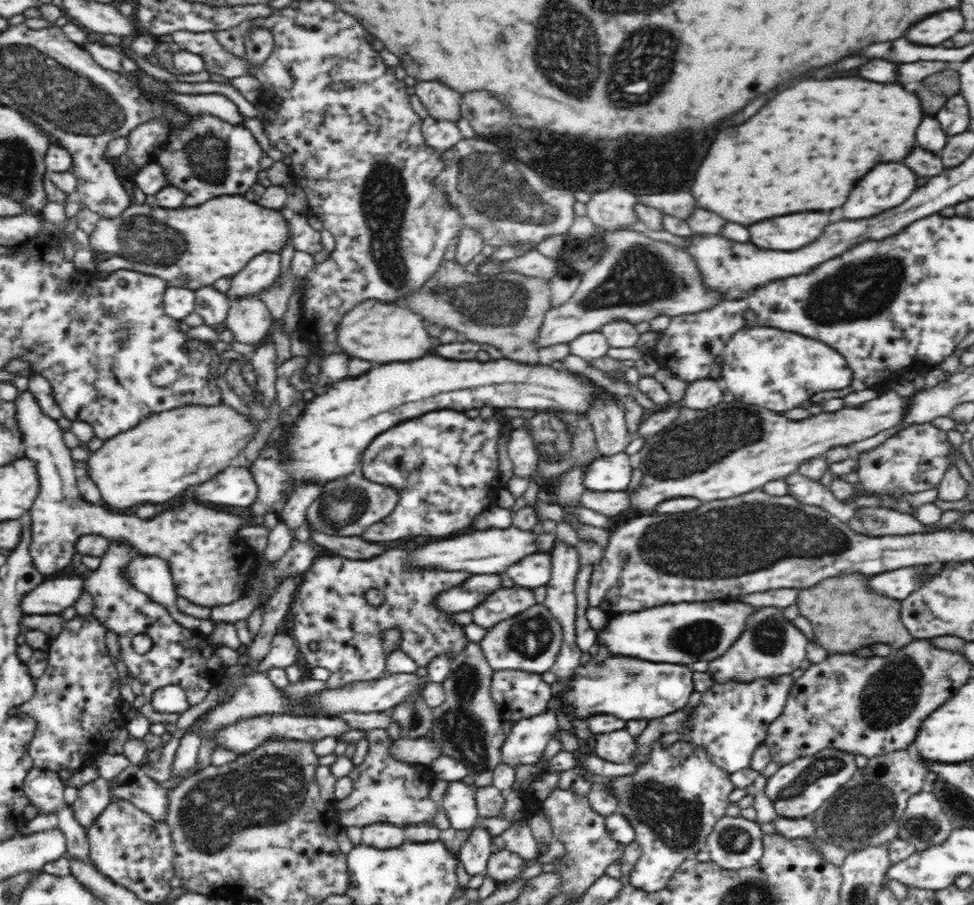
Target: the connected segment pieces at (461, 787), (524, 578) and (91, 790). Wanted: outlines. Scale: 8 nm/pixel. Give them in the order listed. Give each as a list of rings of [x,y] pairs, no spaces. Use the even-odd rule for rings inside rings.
[[[462,781],[449,784],[442,807],[449,817],[451,828],[456,830],[469,830],[482,819],[476,804],[475,787]]]
[[[548,552],[528,555],[510,566],[505,572],[517,587],[536,589],[546,586],[550,581],[551,569],[551,554]]]
[[[98,777],[79,788],[72,811],[80,825],[88,832],[89,826],[102,813],[111,801],[110,785],[107,780]]]

